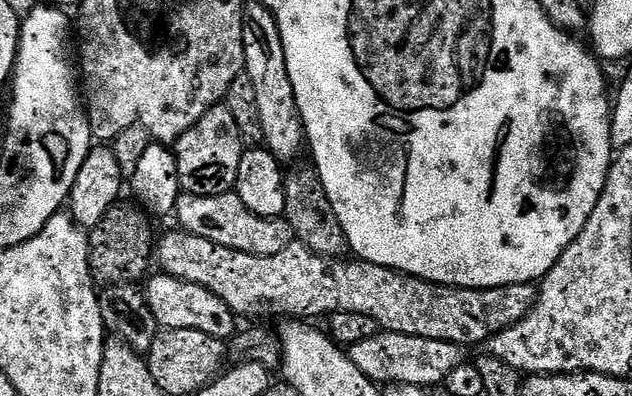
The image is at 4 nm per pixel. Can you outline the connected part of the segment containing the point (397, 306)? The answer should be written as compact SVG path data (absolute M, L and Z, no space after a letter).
M174 229L167 232L162 239L160 236L156 240L155 259L156 262L161 262L160 270L164 274L188 283L198 283L203 285L203 289L211 289L211 293L215 293L215 297L225 302L238 317L257 315L260 311L270 311L273 315L293 315L289 317L325 314L328 316L338 311L346 311L352 315L363 313L367 317L375 317L378 328L385 331L462 345L484 344L486 339L515 326L520 319L529 314L529 310L537 302L537 291L527 283L480 289L445 287L442 283L429 283L426 279L416 279L413 275L402 275L400 271L392 271L383 265L364 261L341 263L345 261L337 257L319 255L300 241L289 243L287 249L274 255L252 255L227 249L223 245L215 245L215 241L207 241L207 237Z

